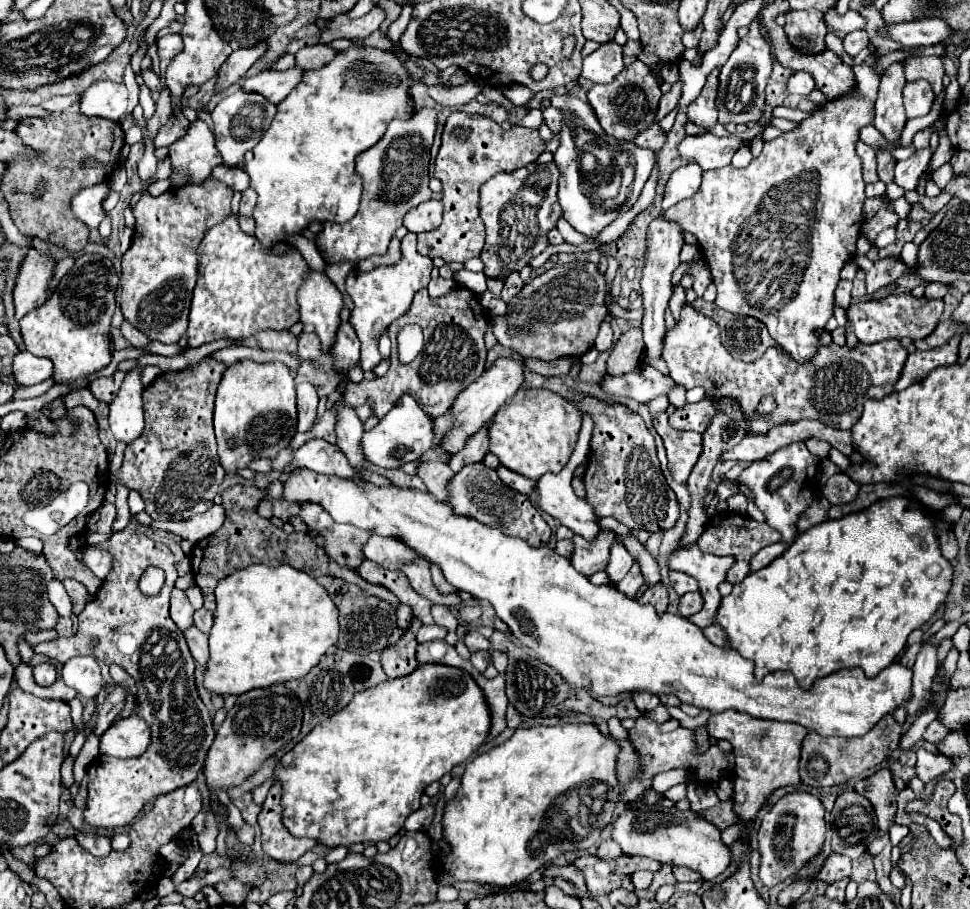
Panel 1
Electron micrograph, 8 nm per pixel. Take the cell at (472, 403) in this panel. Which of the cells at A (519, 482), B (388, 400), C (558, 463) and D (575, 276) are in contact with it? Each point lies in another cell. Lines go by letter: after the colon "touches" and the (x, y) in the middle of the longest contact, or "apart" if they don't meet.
A: apart
B: touches (465, 388)
C: touches (505, 402)
D: touches (520, 354)

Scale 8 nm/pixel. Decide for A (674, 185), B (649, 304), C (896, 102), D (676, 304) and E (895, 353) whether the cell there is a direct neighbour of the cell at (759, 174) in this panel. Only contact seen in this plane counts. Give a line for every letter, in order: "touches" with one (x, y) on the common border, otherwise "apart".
A: touches (689, 196)
B: touches (672, 223)
C: touches (875, 99)
D: apart
E: touches (794, 358)

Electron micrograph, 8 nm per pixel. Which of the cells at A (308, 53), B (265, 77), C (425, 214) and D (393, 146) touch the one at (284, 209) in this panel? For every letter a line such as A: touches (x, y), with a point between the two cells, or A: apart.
A: touches (325, 64)
B: touches (292, 89)
C: apart
D: touches (358, 174)

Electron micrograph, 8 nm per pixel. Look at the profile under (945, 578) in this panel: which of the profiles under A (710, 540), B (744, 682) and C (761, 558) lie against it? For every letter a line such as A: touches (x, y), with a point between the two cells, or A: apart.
A: touches (742, 579)
B: touches (796, 677)
C: touches (771, 562)

